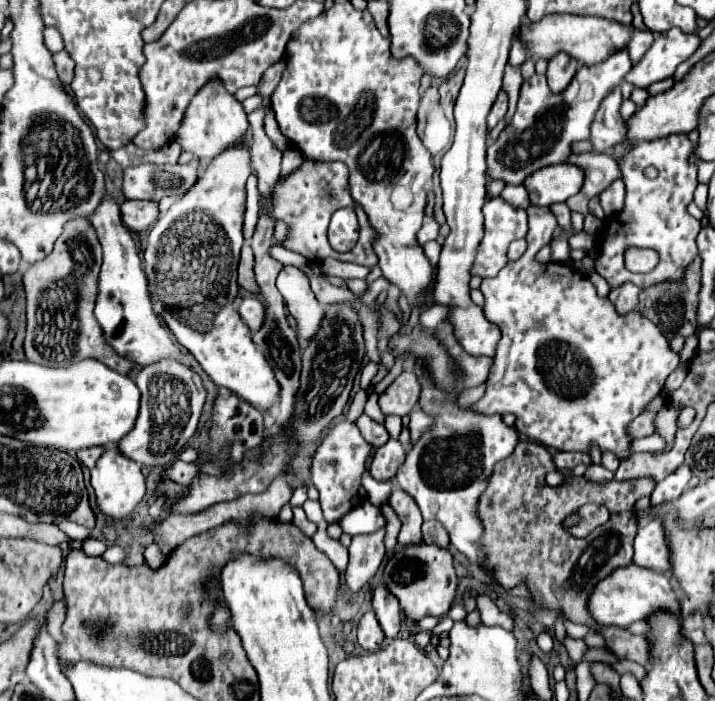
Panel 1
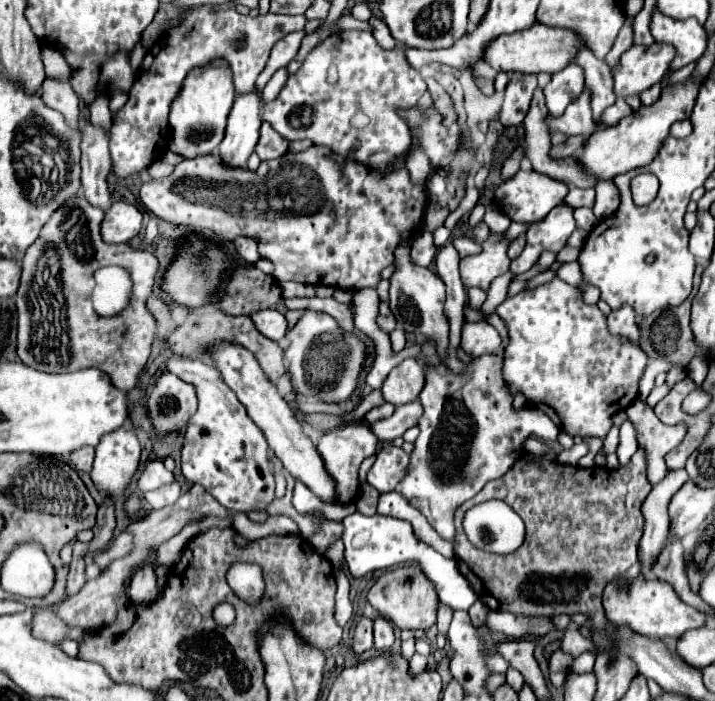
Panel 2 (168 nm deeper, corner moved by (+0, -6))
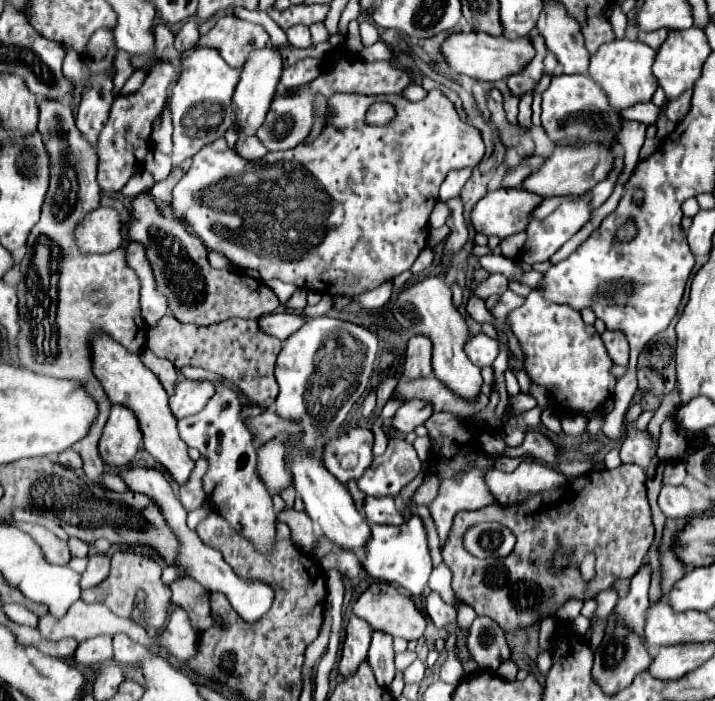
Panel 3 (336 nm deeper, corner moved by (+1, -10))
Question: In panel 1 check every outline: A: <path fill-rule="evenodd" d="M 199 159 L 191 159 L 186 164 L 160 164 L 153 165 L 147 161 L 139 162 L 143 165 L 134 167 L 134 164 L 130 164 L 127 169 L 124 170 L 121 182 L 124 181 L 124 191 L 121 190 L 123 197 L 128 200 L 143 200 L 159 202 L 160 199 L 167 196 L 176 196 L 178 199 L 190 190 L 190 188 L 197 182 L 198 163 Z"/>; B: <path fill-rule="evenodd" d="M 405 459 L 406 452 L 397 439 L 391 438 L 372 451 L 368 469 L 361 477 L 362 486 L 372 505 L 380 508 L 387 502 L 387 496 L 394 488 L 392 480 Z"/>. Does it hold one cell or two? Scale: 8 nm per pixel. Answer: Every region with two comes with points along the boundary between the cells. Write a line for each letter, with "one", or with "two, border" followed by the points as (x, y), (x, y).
A: one
B: two, border (368, 469), (378, 480), (391, 481)

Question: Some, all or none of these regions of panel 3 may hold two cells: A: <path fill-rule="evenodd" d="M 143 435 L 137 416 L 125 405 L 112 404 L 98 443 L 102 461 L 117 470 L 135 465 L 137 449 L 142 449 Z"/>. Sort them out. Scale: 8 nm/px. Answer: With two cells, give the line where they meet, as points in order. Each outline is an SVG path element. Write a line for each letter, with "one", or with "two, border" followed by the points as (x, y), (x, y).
A: one

